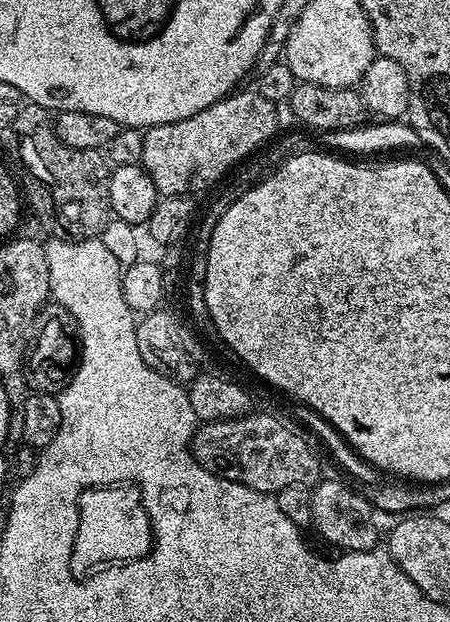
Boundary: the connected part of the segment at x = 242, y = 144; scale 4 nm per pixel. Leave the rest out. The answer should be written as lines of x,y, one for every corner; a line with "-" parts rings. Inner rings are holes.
234,91
187,119
150,125
144,130
140,166
151,175
151,183
162,198
181,199
189,195
185,193
197,193
215,184
232,165
278,136
278,106
255,91
241,92

